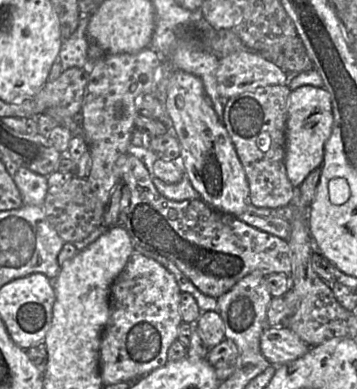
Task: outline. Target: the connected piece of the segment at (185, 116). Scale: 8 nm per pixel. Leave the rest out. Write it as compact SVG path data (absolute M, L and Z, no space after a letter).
M176 70L167 88L165 113L181 148L185 175L200 198L214 209L239 217L248 207L249 186L235 147L197 76Z

